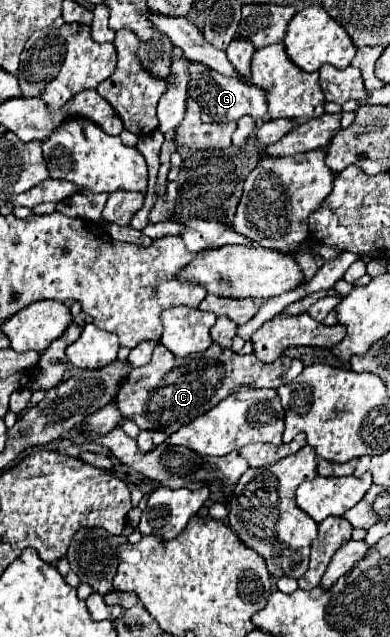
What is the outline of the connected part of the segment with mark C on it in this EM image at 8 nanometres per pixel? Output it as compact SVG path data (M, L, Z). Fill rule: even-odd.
M157 344L151 362L147 366L131 370L127 380L121 384L117 406L127 420L133 420L139 426L139 430L173 434L197 416L209 412L217 402L237 392L241 386L277 390L279 386L289 384L301 372L303 364L289 358L281 358L273 364L261 364L255 354L239 356L233 350L219 348L217 344L213 344L201 356L195 354L179 358L161 344Z

